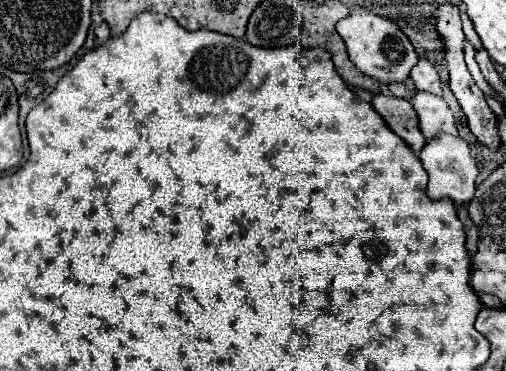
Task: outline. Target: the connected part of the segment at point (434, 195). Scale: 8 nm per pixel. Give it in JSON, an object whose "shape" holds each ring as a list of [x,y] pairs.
{"shape":[[[438,135],[434,143],[426,143],[420,151],[420,161],[428,173],[428,189],[426,195],[430,199],[452,199],[456,207],[468,205],[474,199],[474,181],[478,175],[476,161],[470,155],[468,143],[464,139],[454,139],[454,135]]]}

